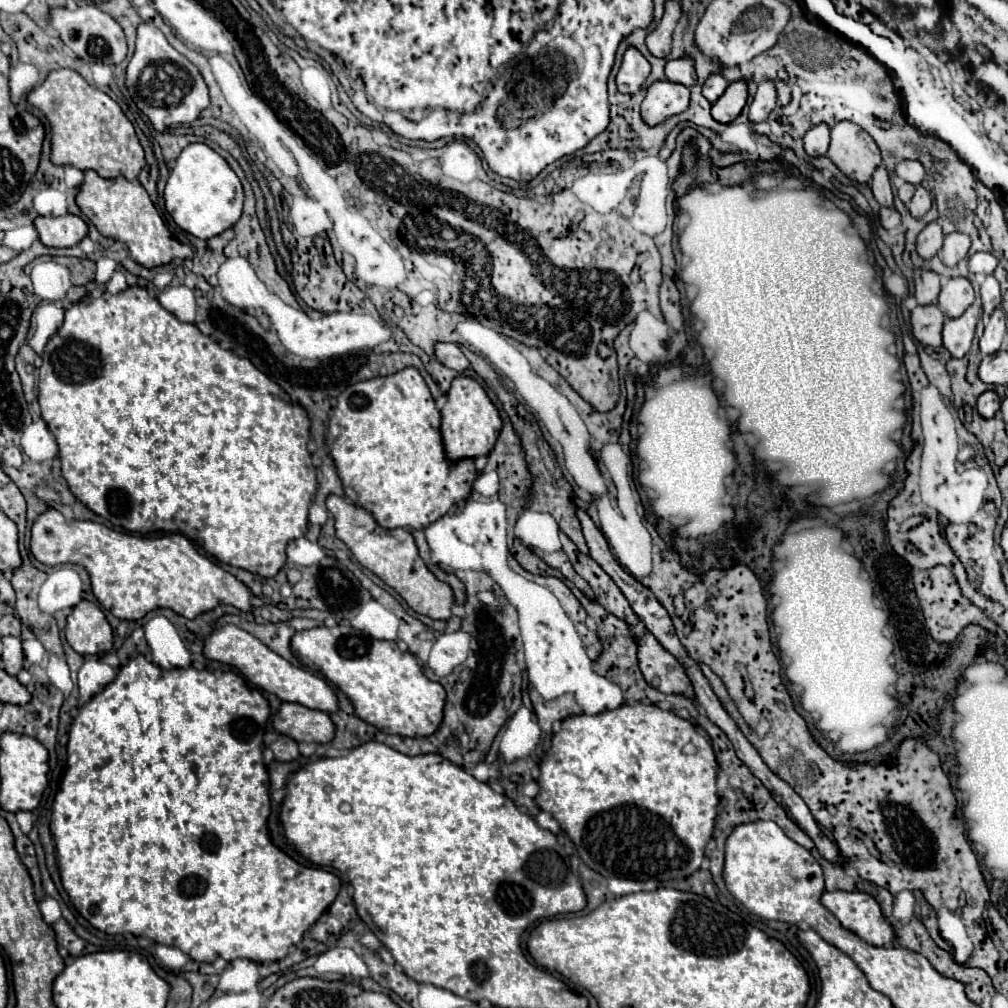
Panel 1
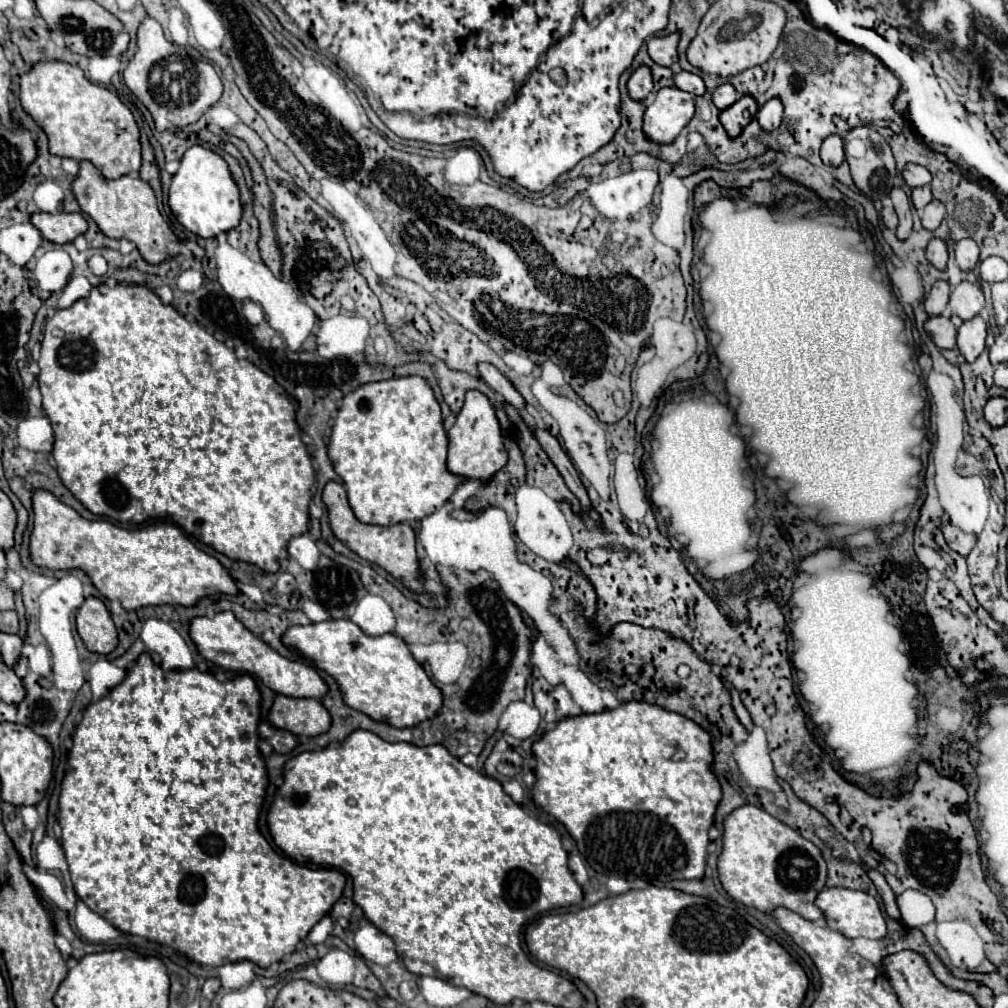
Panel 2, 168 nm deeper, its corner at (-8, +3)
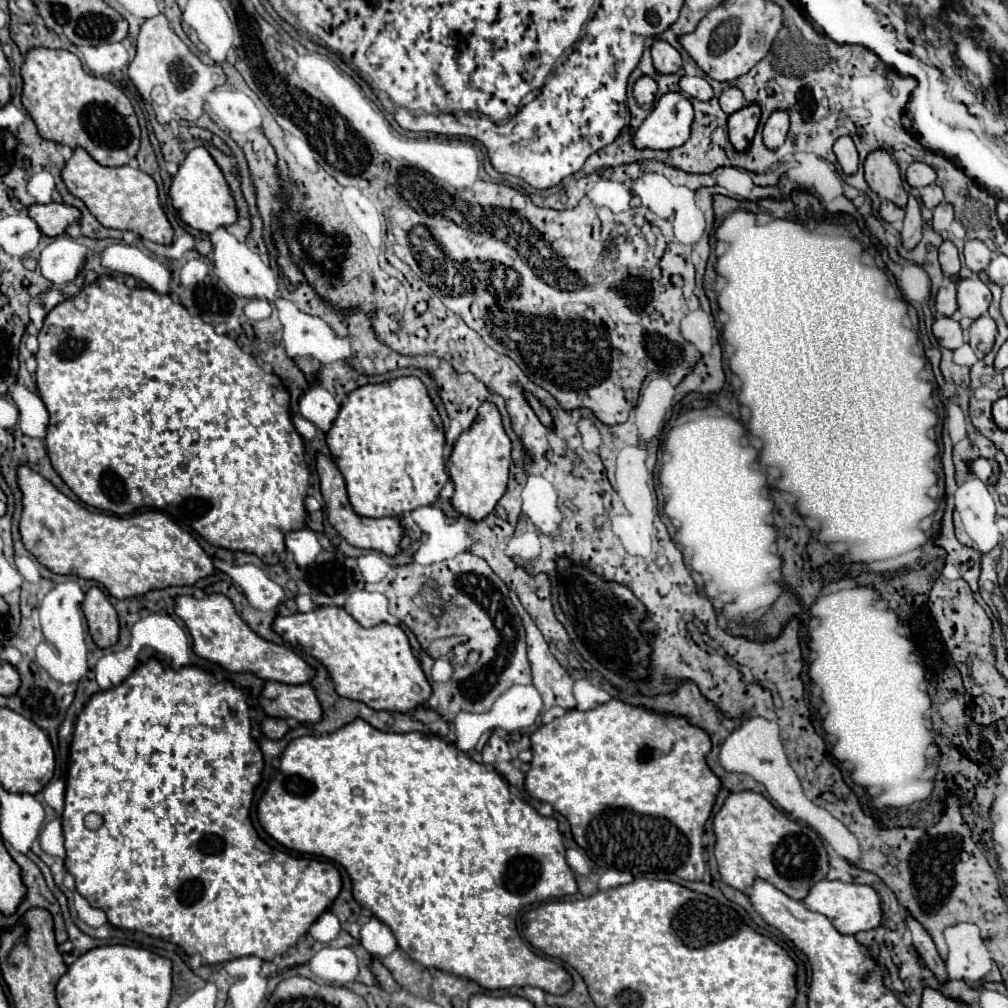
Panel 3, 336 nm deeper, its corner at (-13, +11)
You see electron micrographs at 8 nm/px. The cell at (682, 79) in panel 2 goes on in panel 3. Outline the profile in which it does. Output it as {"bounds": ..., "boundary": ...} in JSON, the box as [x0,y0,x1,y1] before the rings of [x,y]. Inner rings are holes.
{"bounds":[679,75,713,101],"boundary":[[[685,75],[685,77],[681,77],[679,87],[687,97],[693,97],[693,99],[699,99],[699,101],[713,99],[713,89],[703,77],[687,77]]]}

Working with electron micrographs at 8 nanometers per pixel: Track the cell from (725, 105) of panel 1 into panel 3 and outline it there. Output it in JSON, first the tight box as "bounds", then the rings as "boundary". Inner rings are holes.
{"bounds":[729,105,761,151],"boundary":[[[759,105],[743,107],[739,113],[733,113],[729,117],[729,139],[735,151],[745,151],[751,145],[759,125],[759,117],[761,117]]]}

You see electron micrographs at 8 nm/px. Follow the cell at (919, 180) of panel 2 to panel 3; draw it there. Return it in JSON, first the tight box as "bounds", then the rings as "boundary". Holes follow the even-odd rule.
{"bounds":[905,161,937,187],"boundary":[[[915,161],[915,163],[909,165],[909,169],[905,173],[905,179],[907,179],[907,183],[911,187],[927,187],[927,185],[935,183],[937,175],[935,175],[935,171],[929,165]]]}

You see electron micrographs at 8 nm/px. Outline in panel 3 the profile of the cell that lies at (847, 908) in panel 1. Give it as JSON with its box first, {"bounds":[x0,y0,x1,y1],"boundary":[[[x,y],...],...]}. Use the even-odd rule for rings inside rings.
{"bounds":[803,881,881,935],"boundary":[[[817,881],[807,897],[803,899],[803,903],[815,911],[825,915],[833,927],[843,933],[843,935],[855,935],[859,931],[867,931],[867,929],[875,929],[881,923],[881,907],[879,907],[879,897],[877,893],[867,887],[867,885],[857,885],[857,883],[843,883],[843,881]]]}

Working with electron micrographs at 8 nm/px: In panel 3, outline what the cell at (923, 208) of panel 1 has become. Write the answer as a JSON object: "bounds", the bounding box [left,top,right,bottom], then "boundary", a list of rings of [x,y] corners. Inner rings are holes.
{"bounds":[933,203,953,233],"boundary":[[[943,203],[943,205],[935,207],[935,211],[933,211],[933,229],[937,233],[949,231],[951,221],[953,221],[953,209],[951,209],[949,203]]]}

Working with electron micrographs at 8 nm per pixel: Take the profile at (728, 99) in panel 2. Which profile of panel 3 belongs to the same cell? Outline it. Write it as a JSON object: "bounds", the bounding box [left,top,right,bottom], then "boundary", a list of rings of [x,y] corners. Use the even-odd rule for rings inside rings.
{"bounds":[719,87,747,115],"boundary":[[[729,87],[729,89],[725,89],[725,91],[721,93],[721,97],[719,97],[719,105],[721,105],[723,113],[731,115],[731,113],[735,113],[735,111],[743,109],[747,103],[745,103],[743,93],[739,93],[739,89]]]}

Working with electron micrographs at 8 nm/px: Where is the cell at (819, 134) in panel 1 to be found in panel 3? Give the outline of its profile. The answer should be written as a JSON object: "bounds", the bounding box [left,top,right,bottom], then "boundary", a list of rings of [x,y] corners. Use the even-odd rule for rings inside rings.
{"bounds":[833,135,859,175],"boundary":[[[849,135],[839,137],[839,141],[835,141],[835,145],[833,145],[833,151],[835,151],[837,161],[839,161],[839,165],[841,165],[841,169],[843,169],[845,175],[857,173],[859,153],[857,153],[857,149],[853,145],[853,139]]]}

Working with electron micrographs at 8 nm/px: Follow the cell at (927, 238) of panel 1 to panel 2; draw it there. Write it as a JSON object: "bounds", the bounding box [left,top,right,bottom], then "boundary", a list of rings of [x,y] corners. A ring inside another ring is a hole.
{"bounds":[926,237,948,269],"boundary":[[[938,237],[930,239],[930,243],[926,247],[926,257],[936,269],[944,269],[946,261],[948,261],[948,243]]]}

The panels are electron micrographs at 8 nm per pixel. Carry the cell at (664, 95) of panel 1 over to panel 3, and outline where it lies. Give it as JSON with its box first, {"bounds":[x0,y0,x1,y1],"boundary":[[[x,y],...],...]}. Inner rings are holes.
{"bounds":[633,93,691,151],"boundary":[[[667,93],[657,101],[651,115],[635,131],[633,147],[659,151],[681,147],[689,139],[691,121],[691,101],[683,93]]]}

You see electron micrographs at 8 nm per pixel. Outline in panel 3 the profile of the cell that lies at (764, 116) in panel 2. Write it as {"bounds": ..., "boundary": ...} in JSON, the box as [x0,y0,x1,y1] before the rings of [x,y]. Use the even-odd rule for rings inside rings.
{"bounds":[763,111,789,151],"boundary":[[[775,111],[775,113],[767,119],[767,123],[765,123],[765,127],[763,127],[765,147],[771,149],[771,151],[779,149],[779,147],[785,143],[785,139],[787,139],[787,131],[789,131],[789,117],[787,117],[787,113]]]}

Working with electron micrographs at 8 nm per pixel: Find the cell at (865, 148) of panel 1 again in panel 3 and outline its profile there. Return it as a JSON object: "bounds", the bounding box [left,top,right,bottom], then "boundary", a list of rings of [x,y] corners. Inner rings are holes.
{"bounds":[865,151,907,209],"boundary":[[[873,151],[865,159],[865,181],[881,197],[893,201],[897,207],[905,209],[907,191],[903,189],[899,167],[887,151]]]}

